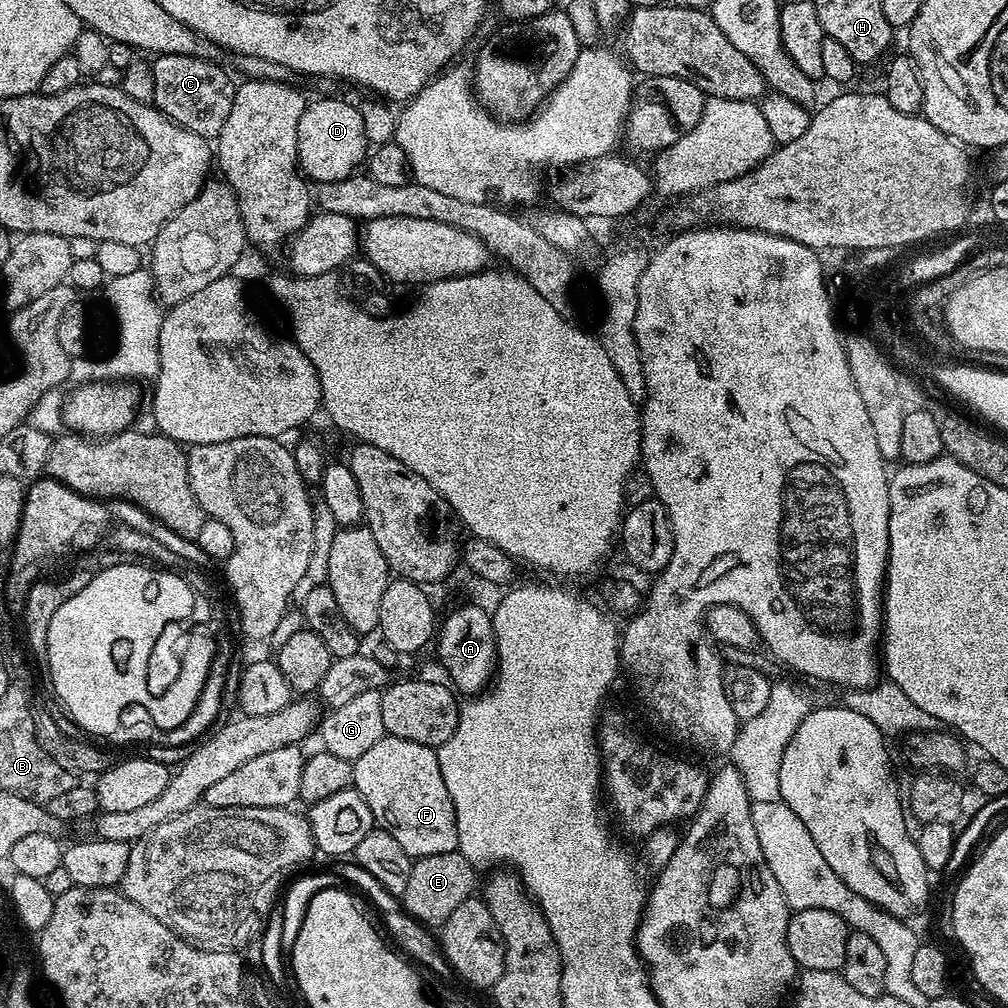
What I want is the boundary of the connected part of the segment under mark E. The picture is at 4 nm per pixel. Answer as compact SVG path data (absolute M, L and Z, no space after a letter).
M460 851L446 854L430 854L413 859L410 879L406 881L406 890L402 897L402 908L408 911L411 919L429 929L439 929L477 891L477 869Z

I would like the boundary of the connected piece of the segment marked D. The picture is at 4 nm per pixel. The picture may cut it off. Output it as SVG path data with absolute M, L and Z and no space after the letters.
M316 100L312 104L311 101L305 107L302 118L298 118L298 154L296 158L301 173L309 181L320 184L346 179L365 163L369 152L370 143L363 130L362 114L359 113L355 103L347 104L344 100Z

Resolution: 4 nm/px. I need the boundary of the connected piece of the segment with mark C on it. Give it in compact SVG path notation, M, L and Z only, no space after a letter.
M186 54L156 56L151 61L152 73L154 74L152 104L161 114L169 116L178 126L205 138L216 137L222 130L222 125L226 123L226 117L230 114L230 106L234 106L234 94L236 93L234 80L231 80L216 63L215 59L203 60L197 56L187 56Z

